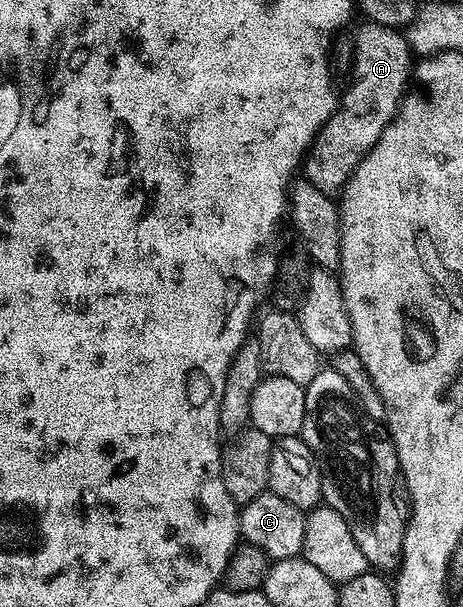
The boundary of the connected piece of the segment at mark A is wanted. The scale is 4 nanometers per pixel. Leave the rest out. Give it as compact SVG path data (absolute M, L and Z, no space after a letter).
M367 21L361 24L356 35L356 68L352 71L352 84L345 95L343 92L336 112L316 135L302 165L303 178L312 183L314 189L322 189L322 193L333 197L344 190L354 169L366 153L374 149L386 125L390 125L405 98L408 79L410 83L414 75L414 52L403 30Z

